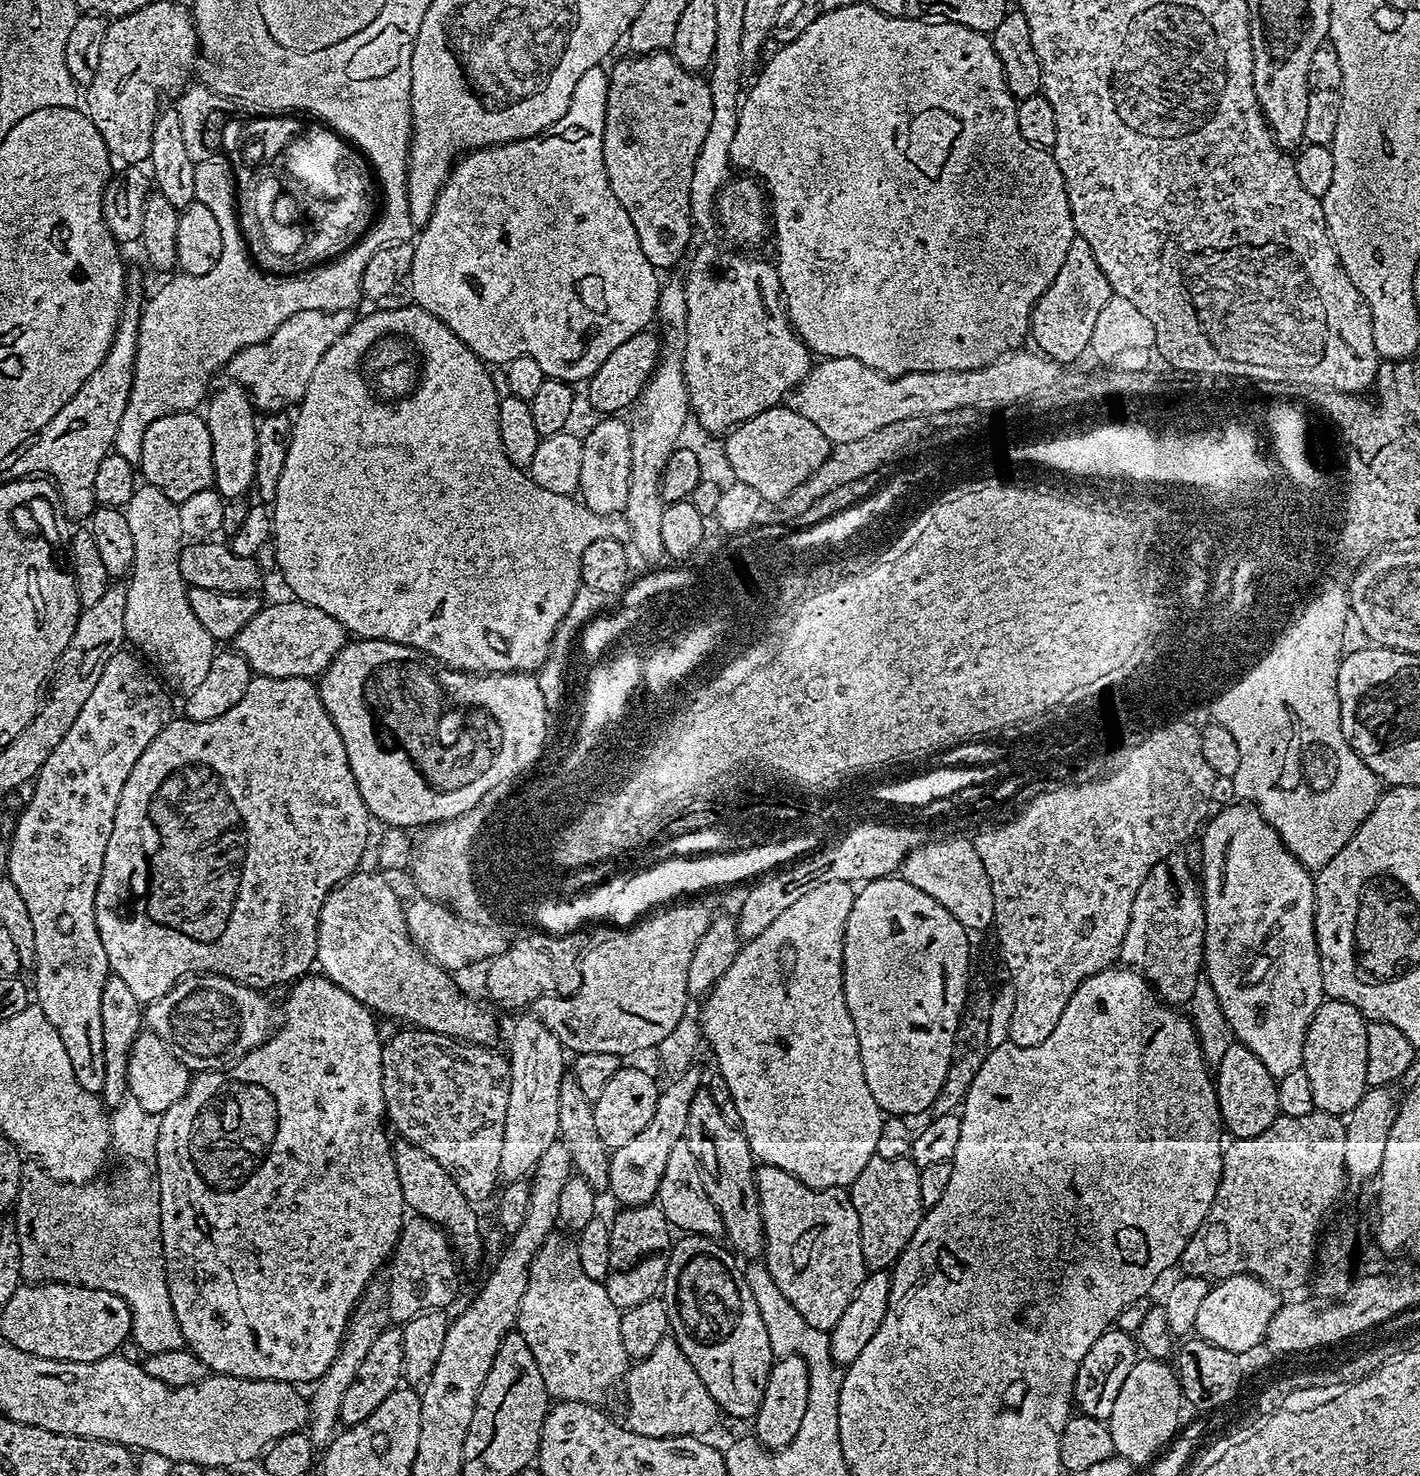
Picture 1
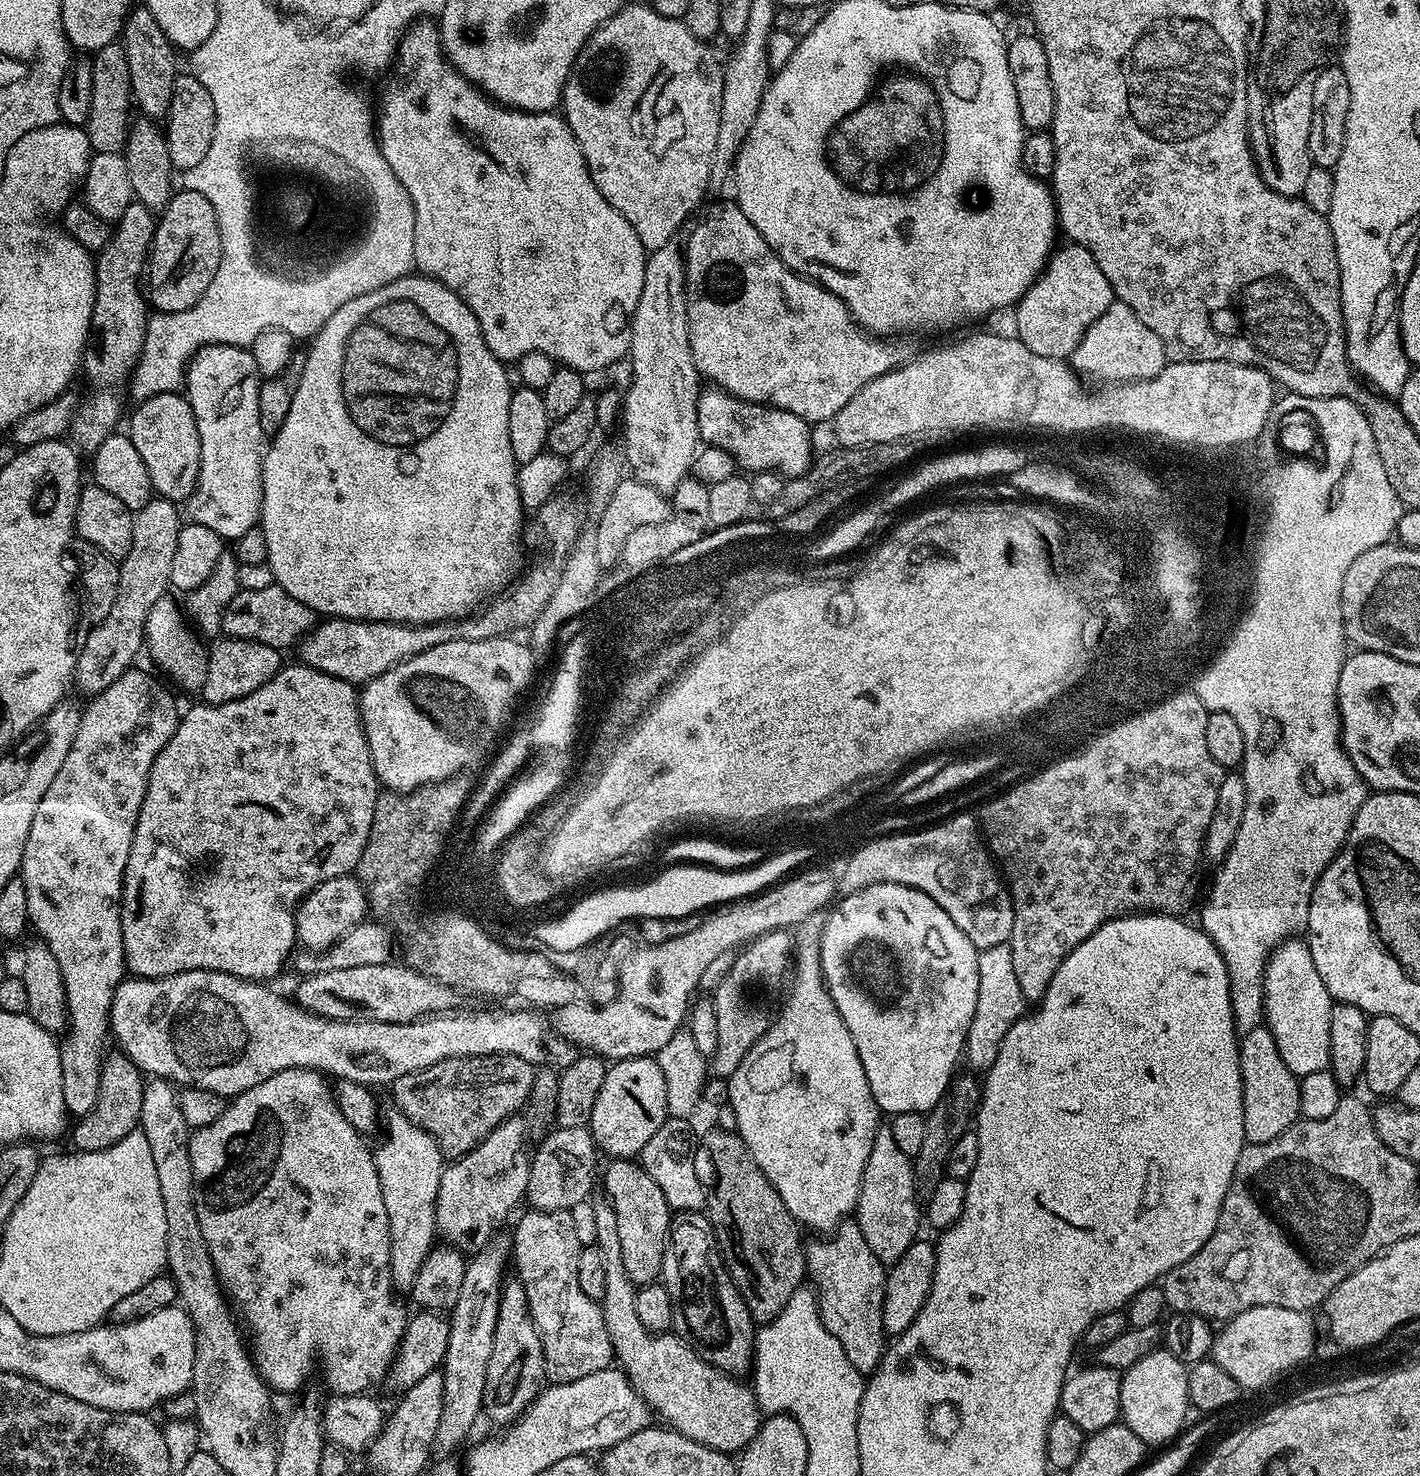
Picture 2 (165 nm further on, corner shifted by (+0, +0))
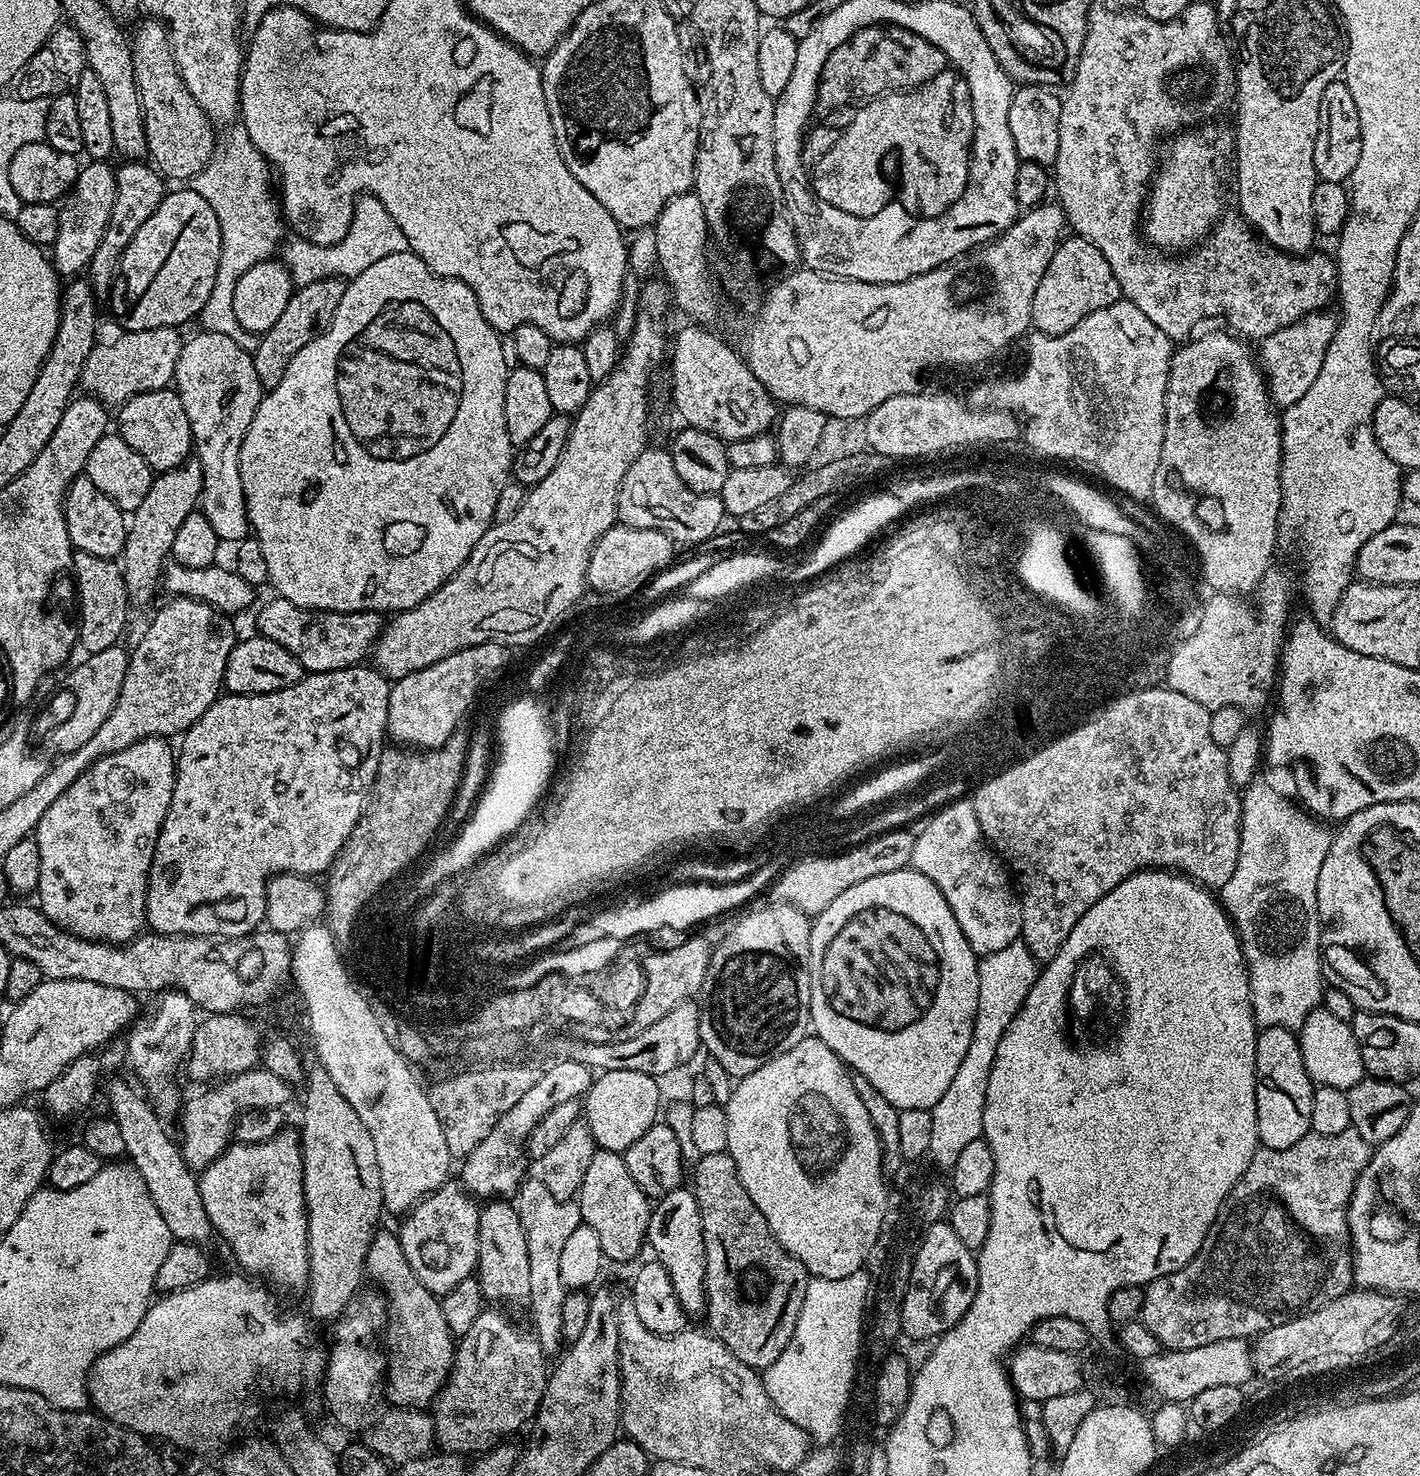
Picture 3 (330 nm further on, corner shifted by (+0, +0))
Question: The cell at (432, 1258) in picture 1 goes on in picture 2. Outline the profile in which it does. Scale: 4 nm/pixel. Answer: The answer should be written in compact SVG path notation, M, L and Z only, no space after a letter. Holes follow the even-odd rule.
M513 1114L503 1120L474 1150L455 1157L443 1169L436 1200L436 1231L459 1252L482 1251L497 1233L496 1227L525 1199L532 1162L528 1128L518 1117Z

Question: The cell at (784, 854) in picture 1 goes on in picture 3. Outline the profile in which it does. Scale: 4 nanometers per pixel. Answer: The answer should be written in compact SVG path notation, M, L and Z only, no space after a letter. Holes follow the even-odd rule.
M768 863L765 865L764 868L759 869L756 873L754 873L752 876L749 876L749 878L745 880L741 880L739 883L731 883L731 884L714 884L714 883L677 883L675 886L668 886L665 887L664 890L666 892L665 896L660 896L659 899L652 901L649 904L643 904L643 907L633 908L631 912L625 912L625 911L619 911L619 912L610 912L607 915L599 915L597 917L587 917L587 920L585 922L582 922L574 927L573 931L570 935L571 943L575 946L582 945L582 944L588 944L588 942L592 942L594 939L598 938L614 938L618 939L621 942L627 942L628 939L631 938L631 936L640 936L643 934L643 932L656 932L659 930L659 928L692 928L695 926L695 924L700 924L703 922L703 920L708 920L711 918L711 916L720 916L723 914L723 912L728 912L731 910L731 908L736 908L739 906L739 904L744 904L747 902L748 899L751 898L752 895L755 894L755 892L760 892L769 887L770 881L777 875L778 868L775 863Z

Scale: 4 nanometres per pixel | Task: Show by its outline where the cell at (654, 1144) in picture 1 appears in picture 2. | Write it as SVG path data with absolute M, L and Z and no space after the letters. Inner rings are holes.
M777 930L748 941L735 953L733 965L711 993L710 999L718 1018L718 1044L710 1057L711 1075L732 1076L742 1058L746 1058L750 1046L754 1046L772 1024L774 1005L781 999L782 989L790 976L794 940L788 936L791 935L787 931Z

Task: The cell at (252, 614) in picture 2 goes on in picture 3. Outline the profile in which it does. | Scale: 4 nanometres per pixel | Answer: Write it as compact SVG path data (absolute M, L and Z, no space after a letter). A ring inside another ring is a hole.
M275 599L259 605L255 631L278 642L278 646L286 646L286 650L298 658L305 673L357 667L363 661L360 659L371 653L382 631L379 612L314 612L294 606L294 602L286 599Z

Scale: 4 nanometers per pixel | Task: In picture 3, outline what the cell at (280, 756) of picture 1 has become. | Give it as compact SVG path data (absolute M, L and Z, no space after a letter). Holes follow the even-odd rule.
M375 666L364 667L309 672L298 683L266 694L221 695L220 699L212 703L210 710L206 710L206 714L202 714L202 718L198 718L198 722L194 722L194 726L183 733L179 741L180 748L178 744L174 794L158 834L148 875L146 924L151 931L159 932L162 936L246 936L265 923L266 890L272 877L279 876L281 872L295 872L298 876L309 878L315 877L315 872L327 873L364 813L364 805L368 802L388 736L388 699L392 684Z

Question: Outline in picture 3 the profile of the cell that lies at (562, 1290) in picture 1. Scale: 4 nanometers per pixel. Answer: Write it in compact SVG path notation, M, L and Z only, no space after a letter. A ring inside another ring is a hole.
M525 1179L518 1189L514 1203L520 1211L523 1225L526 1226L526 1240L530 1246L530 1304L536 1307L536 1324L534 1330L540 1337L545 1353L559 1353L562 1348L563 1302L566 1295L566 1285L563 1274L563 1250L570 1234L578 1230L582 1223L580 1206L575 1199L559 1200L559 1198L544 1185L543 1179Z

